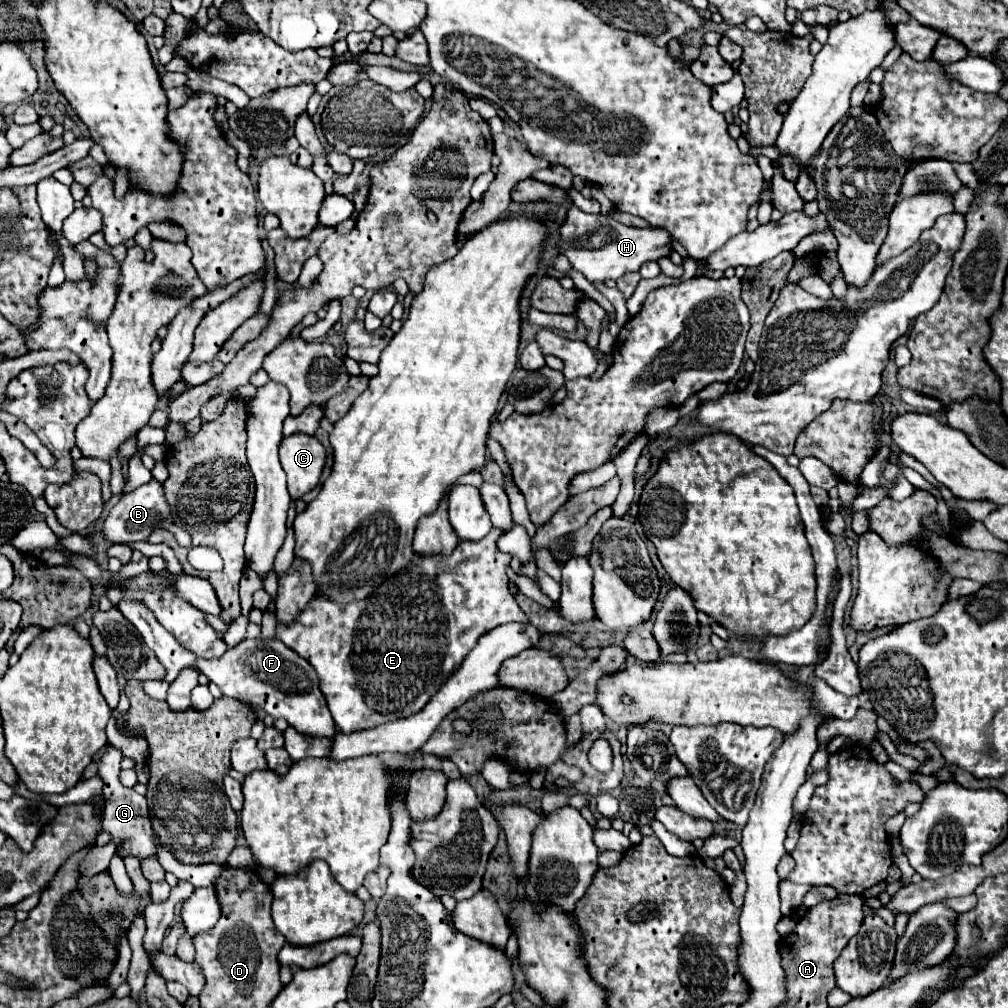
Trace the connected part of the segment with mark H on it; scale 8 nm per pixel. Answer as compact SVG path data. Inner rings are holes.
M576 205L568 211L566 223L560 227L562 253L570 259L572 267L586 275L590 283L620 279L628 271L638 271L646 261L658 261L668 257L672 249L672 235L660 227L626 227L612 217L588 215ZM594 247L594 249L592 249Z

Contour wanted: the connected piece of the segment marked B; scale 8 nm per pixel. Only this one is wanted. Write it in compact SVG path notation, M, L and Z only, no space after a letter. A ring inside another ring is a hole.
M150 481L130 493L124 493L118 501L118 505L114 505L104 521L104 535L108 543L132 543L132 541L146 541L148 535L156 529L156 527L164 527L168 531L172 531L176 535L176 539L180 541L180 545L190 547L190 533L178 525L174 525L174 519L170 515L170 505L164 497L164 489L162 483L158 481Z

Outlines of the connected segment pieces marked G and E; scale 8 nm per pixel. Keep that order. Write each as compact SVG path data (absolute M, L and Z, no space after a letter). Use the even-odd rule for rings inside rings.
M108 743L106 751L102 753L100 761L98 761L98 775L104 779L104 817L102 817L102 829L110 831L112 837L124 837L126 843L122 843L122 847L118 847L118 855L134 855L138 859L150 857L156 853L154 849L154 841L152 841L152 825L150 825L150 817L148 817L148 805L146 799L138 793L134 793L132 789L126 789L120 779L120 761L122 761L122 751L114 745Z
M492 527L490 533L480 541L460 541L452 551L464 553L458 565L438 563L438 555L414 553L412 567L406 567L394 577L388 577L368 595L368 599L340 605L314 595L314 599L310 599L300 609L292 623L278 621L276 639L304 657L316 669L320 691L326 697L336 727L342 733L350 734L388 723L392 719L414 715L460 667L480 635L508 621L530 623L518 603L512 601L514 597L508 591L506 569L512 555L502 553L496 545L502 533L502 529Z

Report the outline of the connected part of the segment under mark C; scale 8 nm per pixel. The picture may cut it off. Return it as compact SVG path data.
M296 433L280 443L280 463L288 475L288 493L300 499L312 491L326 465L326 449L316 437Z

